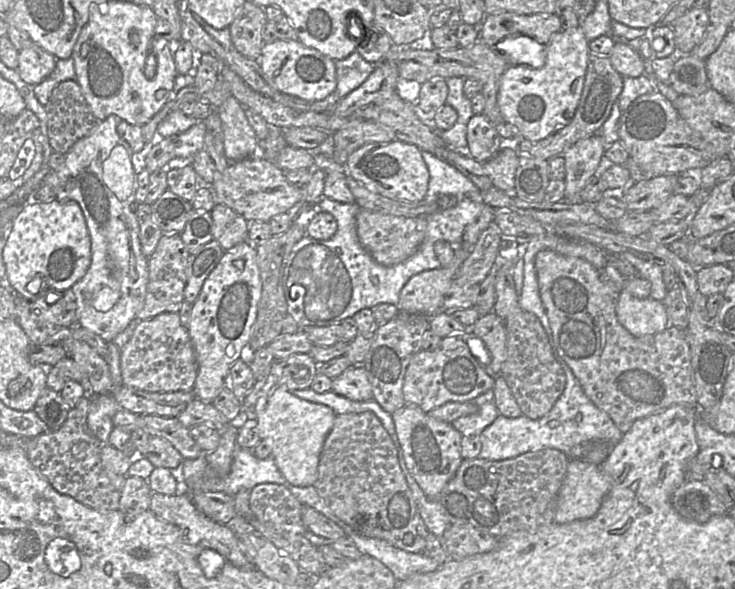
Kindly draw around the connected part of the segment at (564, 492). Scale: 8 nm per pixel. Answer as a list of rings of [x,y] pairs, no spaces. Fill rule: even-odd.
[[[570,459],[566,475],[557,495],[554,522],[567,524],[575,520],[588,519],[595,516],[610,488],[611,481],[602,473],[600,466],[580,459]]]

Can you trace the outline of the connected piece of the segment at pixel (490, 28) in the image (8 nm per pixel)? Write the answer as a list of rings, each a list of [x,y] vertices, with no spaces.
[[[502,12],[485,15],[479,26],[479,40],[490,47],[507,37],[525,35],[543,45],[547,45],[553,36],[561,31],[558,13],[554,14],[516,14]]]

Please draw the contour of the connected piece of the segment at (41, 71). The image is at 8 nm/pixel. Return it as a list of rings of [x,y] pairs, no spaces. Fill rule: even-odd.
[[[32,43],[29,47],[18,51],[18,67],[16,71],[22,80],[32,86],[41,83],[54,70],[57,59]]]

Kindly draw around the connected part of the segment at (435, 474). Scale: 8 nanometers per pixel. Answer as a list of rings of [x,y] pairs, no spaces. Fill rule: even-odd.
[[[416,407],[400,408],[392,414],[392,419],[409,473],[429,499],[438,499],[463,461],[462,434],[451,423],[437,420]]]

